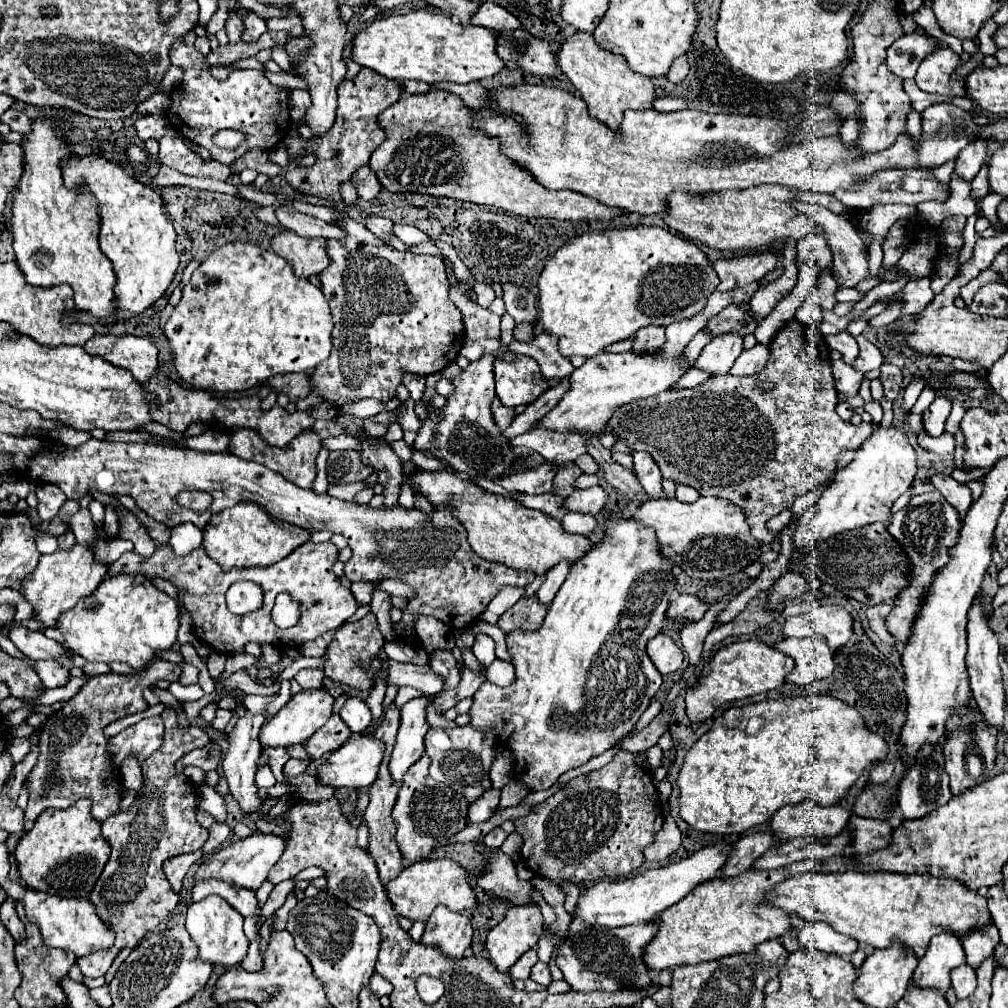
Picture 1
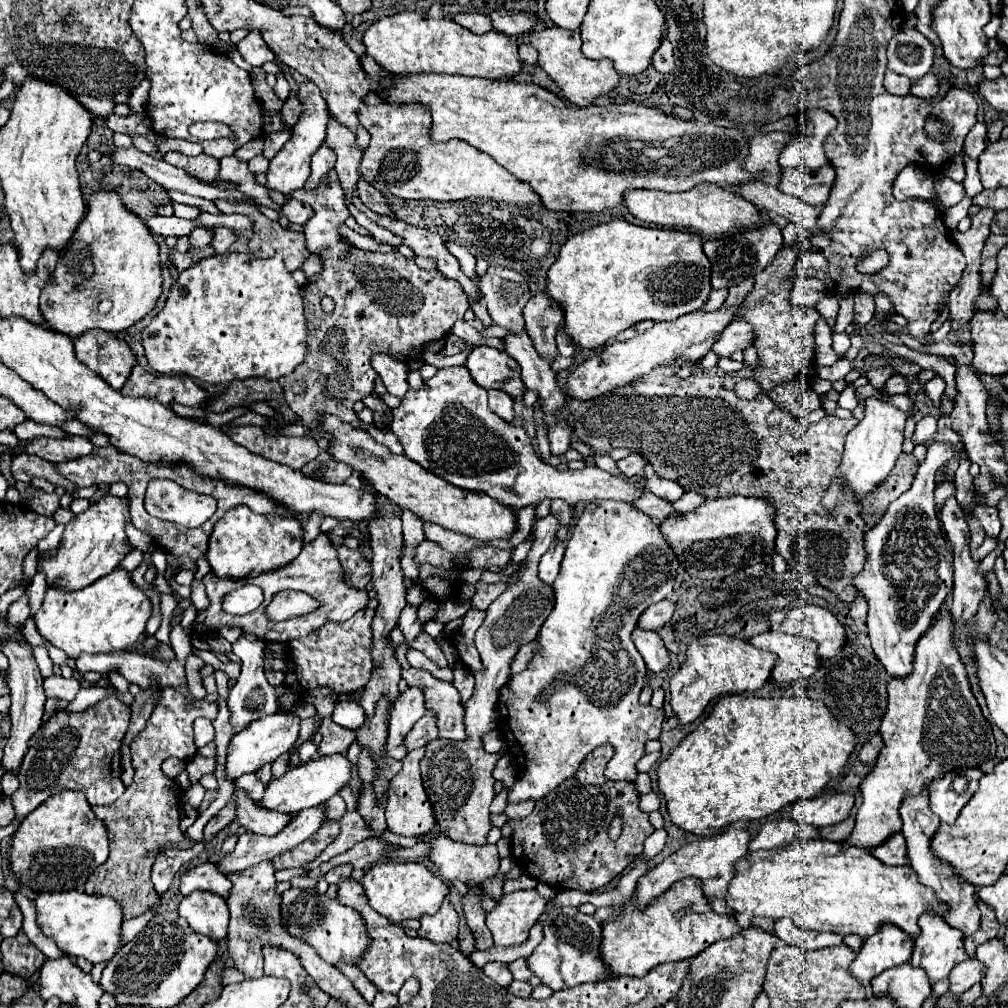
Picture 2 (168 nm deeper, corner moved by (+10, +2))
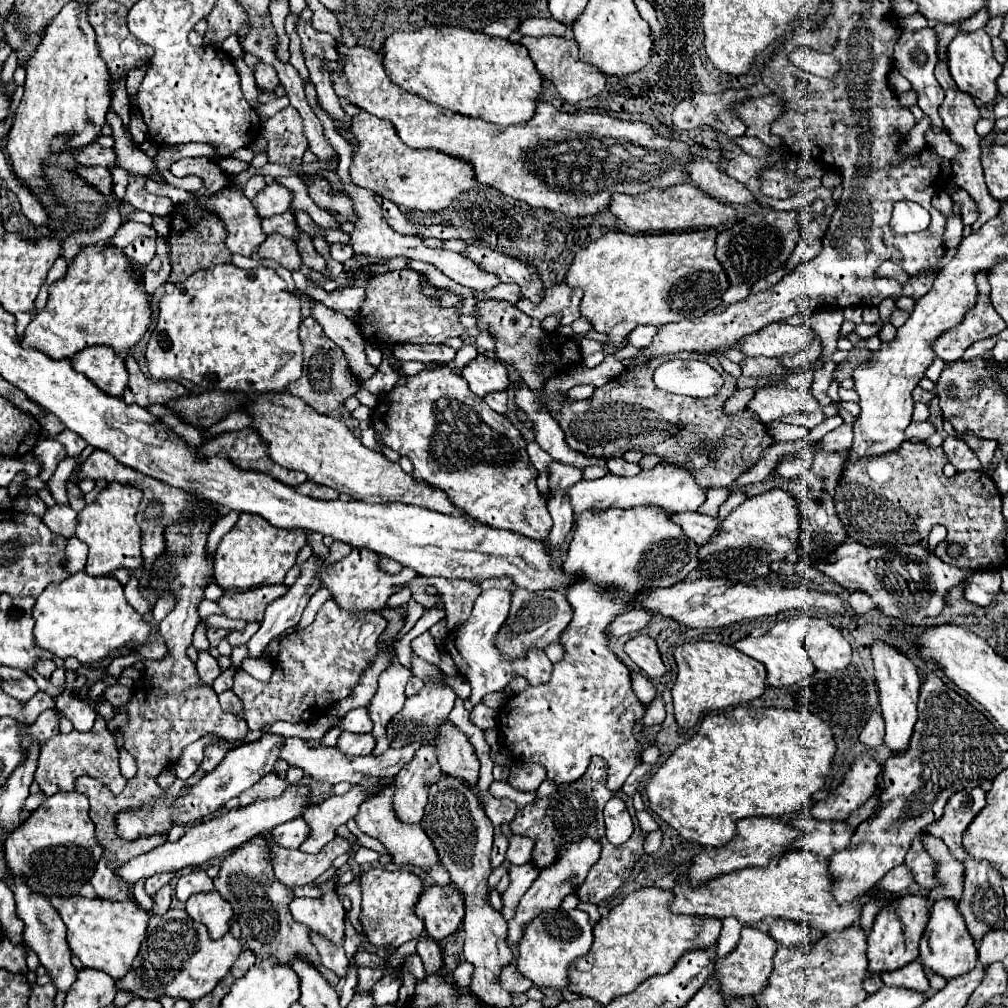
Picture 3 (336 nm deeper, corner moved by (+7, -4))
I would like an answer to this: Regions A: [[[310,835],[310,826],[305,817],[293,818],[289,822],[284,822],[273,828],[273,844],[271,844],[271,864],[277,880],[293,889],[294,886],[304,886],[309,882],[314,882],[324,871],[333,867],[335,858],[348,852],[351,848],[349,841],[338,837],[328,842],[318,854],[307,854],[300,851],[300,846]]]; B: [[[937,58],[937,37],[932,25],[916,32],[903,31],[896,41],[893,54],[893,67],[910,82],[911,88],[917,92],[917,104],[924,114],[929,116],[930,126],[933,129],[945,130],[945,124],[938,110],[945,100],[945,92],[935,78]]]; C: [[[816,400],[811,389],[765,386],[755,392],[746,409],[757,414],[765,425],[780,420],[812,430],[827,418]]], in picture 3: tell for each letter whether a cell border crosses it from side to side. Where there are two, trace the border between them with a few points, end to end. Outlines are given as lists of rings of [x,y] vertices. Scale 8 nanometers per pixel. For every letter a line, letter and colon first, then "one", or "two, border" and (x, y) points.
A: two, border (273, 843), (286, 847), (299, 849)
B: one
C: two, border (821, 409), (819, 408), (813, 412), (795, 411), (790, 414), (784, 414), (778, 419)

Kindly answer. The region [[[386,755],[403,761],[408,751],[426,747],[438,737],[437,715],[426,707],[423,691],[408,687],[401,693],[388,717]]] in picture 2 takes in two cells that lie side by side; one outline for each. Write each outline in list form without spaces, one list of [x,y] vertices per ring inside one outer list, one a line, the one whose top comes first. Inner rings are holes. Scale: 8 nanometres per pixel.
[[[408,687],[399,695],[393,711],[388,717],[386,755],[389,755],[390,759],[395,761],[405,759],[408,753],[407,735],[410,735],[410,731],[415,727],[415,723],[423,717],[426,709],[426,700],[424,700],[422,689]]]
[[[426,709],[423,717],[415,723],[415,727],[407,735],[406,746],[408,751],[426,747],[430,740],[438,737],[437,715],[434,710]]]

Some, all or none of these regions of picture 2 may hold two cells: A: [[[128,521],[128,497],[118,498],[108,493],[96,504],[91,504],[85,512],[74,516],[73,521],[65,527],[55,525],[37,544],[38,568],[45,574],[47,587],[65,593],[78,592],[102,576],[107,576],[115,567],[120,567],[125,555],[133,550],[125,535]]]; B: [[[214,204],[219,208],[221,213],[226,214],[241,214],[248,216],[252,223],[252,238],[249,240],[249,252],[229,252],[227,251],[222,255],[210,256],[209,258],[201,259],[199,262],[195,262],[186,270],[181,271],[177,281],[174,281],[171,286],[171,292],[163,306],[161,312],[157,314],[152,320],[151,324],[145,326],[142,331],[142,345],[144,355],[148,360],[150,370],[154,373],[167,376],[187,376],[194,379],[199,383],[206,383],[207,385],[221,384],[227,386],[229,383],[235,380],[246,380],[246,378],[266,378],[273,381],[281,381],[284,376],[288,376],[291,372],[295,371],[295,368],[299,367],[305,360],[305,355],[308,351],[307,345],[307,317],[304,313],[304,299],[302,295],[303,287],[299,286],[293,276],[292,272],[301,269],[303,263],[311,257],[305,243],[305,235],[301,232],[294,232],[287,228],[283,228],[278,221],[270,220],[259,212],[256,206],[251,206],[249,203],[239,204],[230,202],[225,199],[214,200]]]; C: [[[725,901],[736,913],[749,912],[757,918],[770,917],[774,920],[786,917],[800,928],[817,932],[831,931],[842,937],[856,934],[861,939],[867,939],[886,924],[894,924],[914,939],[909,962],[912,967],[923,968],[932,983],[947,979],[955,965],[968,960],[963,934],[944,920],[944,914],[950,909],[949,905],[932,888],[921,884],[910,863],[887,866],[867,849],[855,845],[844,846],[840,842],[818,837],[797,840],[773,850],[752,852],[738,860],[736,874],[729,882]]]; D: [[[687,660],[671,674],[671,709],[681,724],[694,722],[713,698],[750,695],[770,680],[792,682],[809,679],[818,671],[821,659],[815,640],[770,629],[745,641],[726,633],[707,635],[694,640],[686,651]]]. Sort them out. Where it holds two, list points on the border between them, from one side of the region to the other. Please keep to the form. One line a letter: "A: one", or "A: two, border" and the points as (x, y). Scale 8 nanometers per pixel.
A: two, border (64, 527), (58, 545), (50, 550), (38, 553)
B: two, border (249, 251), (256, 257), (262, 258), (278, 254), (284, 267), (291, 273)
C: two, border (943, 917), (934, 912), (924, 913), (917, 921), (920, 928), (918, 936), (913, 938)
D: two, border (748, 641), (758, 648), (767, 649), (777, 658), (769, 676), (771, 679)

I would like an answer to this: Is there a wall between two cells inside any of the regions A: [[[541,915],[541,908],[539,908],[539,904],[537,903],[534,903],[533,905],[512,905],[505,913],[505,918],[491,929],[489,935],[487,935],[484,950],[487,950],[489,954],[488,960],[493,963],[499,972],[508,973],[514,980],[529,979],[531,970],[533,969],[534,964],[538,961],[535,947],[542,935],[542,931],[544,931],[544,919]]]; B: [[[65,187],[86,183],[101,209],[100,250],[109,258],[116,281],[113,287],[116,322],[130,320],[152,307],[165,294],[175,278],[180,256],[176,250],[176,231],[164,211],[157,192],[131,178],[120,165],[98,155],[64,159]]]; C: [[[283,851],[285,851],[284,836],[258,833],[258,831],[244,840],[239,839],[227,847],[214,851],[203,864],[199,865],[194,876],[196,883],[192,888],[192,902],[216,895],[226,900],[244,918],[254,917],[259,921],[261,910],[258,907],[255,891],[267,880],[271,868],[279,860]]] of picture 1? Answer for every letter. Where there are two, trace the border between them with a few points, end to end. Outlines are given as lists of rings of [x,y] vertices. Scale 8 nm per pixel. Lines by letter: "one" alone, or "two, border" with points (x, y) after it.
A: two, border (534, 948), (531, 947), (508, 972)
B: one
C: two, border (196, 881), (218, 878), (254, 891)

